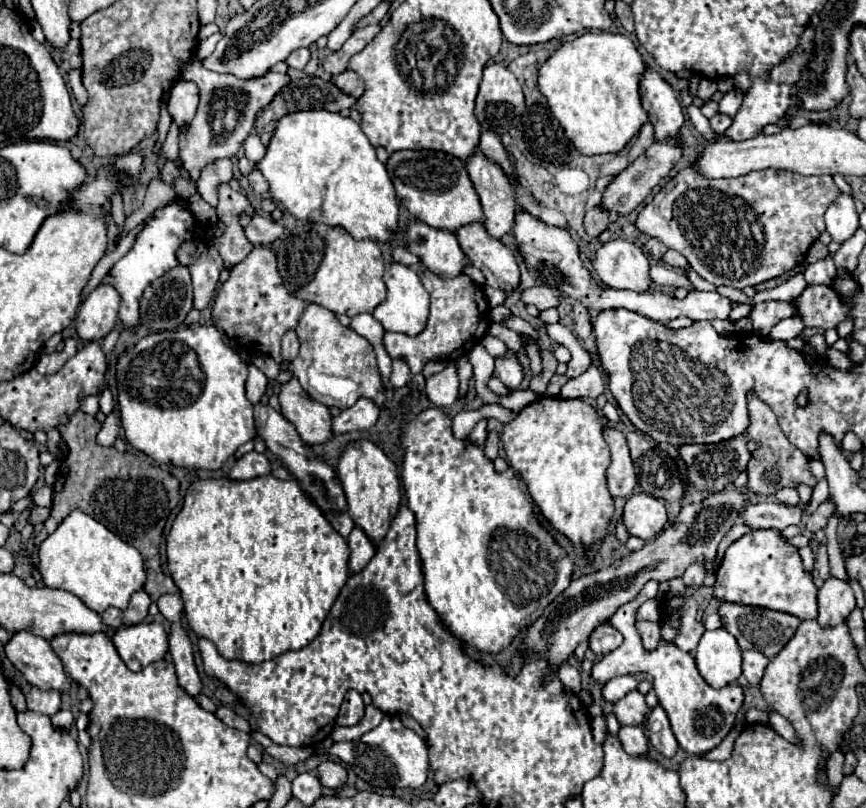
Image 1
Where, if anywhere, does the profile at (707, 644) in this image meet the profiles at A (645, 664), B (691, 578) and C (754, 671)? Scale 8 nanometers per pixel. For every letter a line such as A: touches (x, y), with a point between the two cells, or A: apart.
A: touches (704, 678)
B: apart
C: touches (742, 661)

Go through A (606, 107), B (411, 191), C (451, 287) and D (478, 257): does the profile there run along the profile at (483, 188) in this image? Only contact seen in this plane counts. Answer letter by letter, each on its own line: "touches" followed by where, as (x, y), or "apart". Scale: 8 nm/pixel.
A: apart
B: touches (475, 191)
C: apart
D: touches (490, 234)

